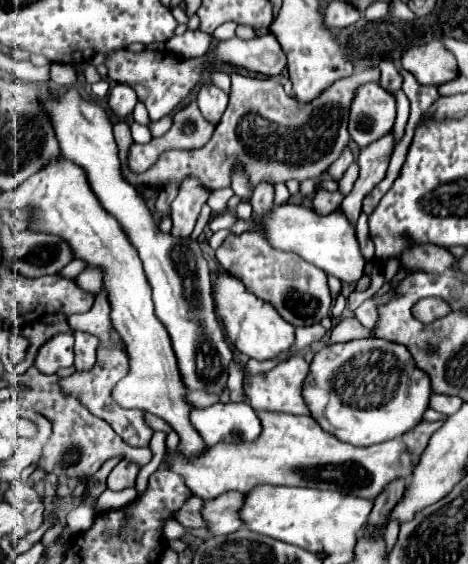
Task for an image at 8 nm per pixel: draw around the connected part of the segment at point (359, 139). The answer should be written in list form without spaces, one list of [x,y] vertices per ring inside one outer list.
[[[370,82],[360,86],[350,110],[350,136],[358,146],[368,146],[374,140],[392,132],[396,120],[396,98],[380,84]]]

